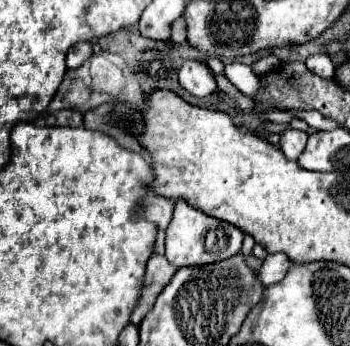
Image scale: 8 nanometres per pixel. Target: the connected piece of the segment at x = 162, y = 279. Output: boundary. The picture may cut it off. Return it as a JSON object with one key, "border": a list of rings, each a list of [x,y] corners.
{"border":[[[154,254],[150,260],[148,260],[148,266],[146,266],[146,276],[144,276],[144,288],[142,288],[142,298],[130,318],[130,322],[138,324],[148,312],[150,308],[154,306],[158,294],[164,290],[164,286],[172,280],[172,276],[176,274],[176,266],[172,266],[164,256],[160,254]]]}

